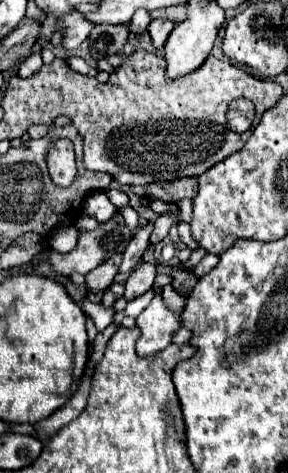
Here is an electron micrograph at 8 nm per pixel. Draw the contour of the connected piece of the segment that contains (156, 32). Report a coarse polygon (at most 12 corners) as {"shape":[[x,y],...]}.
{"shape":[[151,20],[147,26],[155,48],[163,48],[175,24]]}

